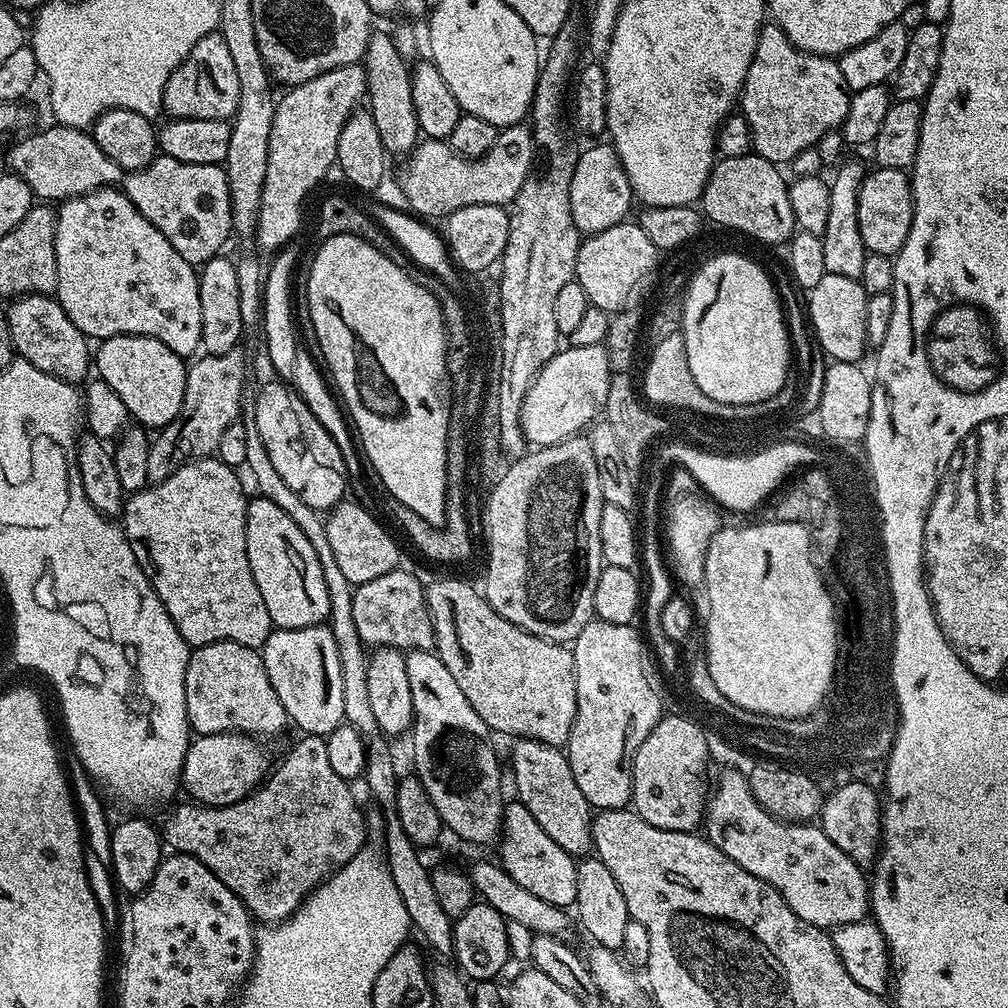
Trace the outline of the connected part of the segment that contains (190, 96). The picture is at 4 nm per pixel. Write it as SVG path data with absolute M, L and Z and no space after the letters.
M213 34L202 38L194 46L194 50L190 50L190 54L183 62L174 70L174 74L170 74L170 78L163 81L164 88L164 108L172 118L182 120L228 120L232 118L236 112L239 102L239 84L238 73L234 68L234 60L230 58L229 47L220 34Z

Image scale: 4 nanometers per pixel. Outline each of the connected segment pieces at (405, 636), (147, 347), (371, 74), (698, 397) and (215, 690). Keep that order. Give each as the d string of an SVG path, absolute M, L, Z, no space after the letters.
M397 570L382 574L382 578L374 578L374 582L355 585L352 593L354 623L365 646L383 646L385 648L435 649L435 628L432 625L431 614L428 612L425 585L412 572Z
M112 336L99 341L94 352L94 368L99 379L113 388L122 398L129 417L148 430L159 430L177 419L184 401L188 370L185 361L170 346L149 336Z
M376 30L366 46L362 63L368 79L366 104L374 118L374 126L378 126L385 153L389 157L407 157L422 136L418 126L418 114L414 110L409 61L400 53L395 39L389 33L387 36L386 33Z
M683 331L670 334L667 338L655 341L651 345L652 353L648 356L648 365L644 368L644 390L642 386L642 396L645 401L647 399L652 404L661 404L664 408L686 408L687 413L697 412L703 416L717 416L721 422L736 422L741 419L741 409L735 404L723 404L714 398L710 398L710 394L702 394L698 382L694 382L694 374L690 374L690 362L686 358L686 342L684 340Z
M229 640L207 644L189 655L186 666L186 710L191 731L201 736L239 732L253 738L265 738L278 735L290 724L282 702L278 702L278 694L274 694L274 686L270 686L263 655L257 649Z

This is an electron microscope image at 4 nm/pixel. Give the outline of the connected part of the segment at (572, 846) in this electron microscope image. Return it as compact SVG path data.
M517 739L512 748L512 780L516 783L515 799L534 814L534 822L542 826L562 850L573 858L587 855L592 849L594 809L586 802L586 794L574 782L567 755L559 747L540 741Z

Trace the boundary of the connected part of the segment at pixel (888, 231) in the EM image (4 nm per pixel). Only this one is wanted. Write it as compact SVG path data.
M877 167L864 177L858 194L858 230L862 230L862 242L873 256L895 258L910 234L910 222L914 214L912 205L912 181L905 170Z

